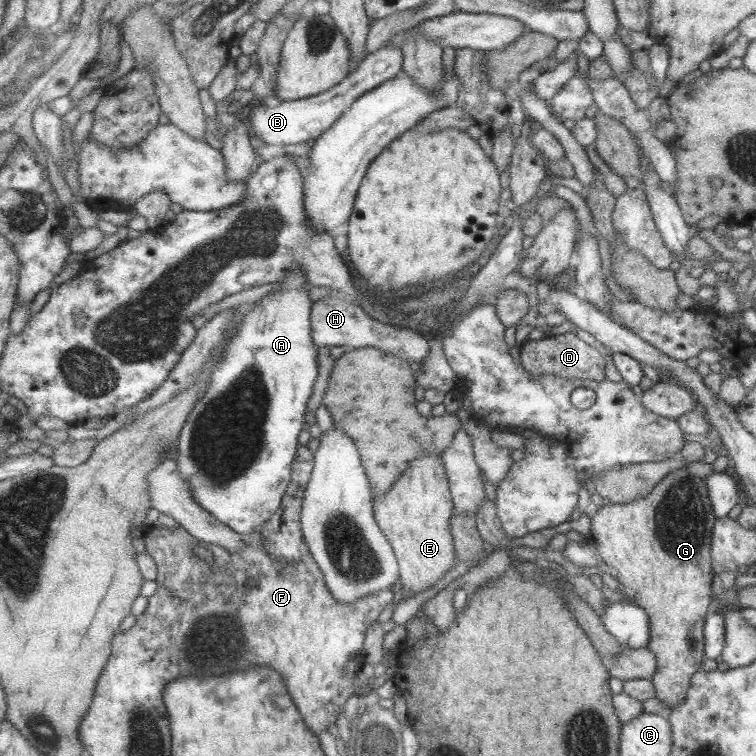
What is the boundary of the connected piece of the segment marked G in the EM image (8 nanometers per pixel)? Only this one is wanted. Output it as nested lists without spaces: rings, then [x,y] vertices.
[[[677,470],[665,475],[654,487],[649,494],[625,504],[603,503],[590,518],[590,535],[589,539],[593,543],[597,557],[606,565],[607,572],[611,577],[617,580],[621,585],[618,586],[617,592],[620,593],[620,600],[636,604],[641,607],[648,616],[649,623],[649,640],[646,647],[652,652],[656,660],[656,669],[650,676],[654,688],[654,697],[660,700],[663,705],[668,706],[667,710],[677,706],[687,694],[690,685],[691,675],[701,668],[704,660],[704,638],[702,628],[706,614],[709,612],[711,600],[711,581],[712,581],[712,562],[710,559],[710,540],[712,539],[712,528],[714,527],[716,516],[714,515],[708,492],[704,483],[704,477],[695,474],[687,474],[685,470]]]

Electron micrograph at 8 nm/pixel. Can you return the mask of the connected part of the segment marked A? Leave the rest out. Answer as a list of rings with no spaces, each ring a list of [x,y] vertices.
[[[296,266],[296,268],[290,271],[288,276],[278,280],[277,283],[280,284],[280,288],[274,294],[261,298],[260,301],[245,310],[240,326],[237,327],[239,335],[229,343],[229,348],[226,350],[225,355],[223,355],[223,359],[217,361],[217,367],[213,369],[210,389],[191,413],[178,441],[178,457],[176,461],[180,478],[186,480],[192,486],[192,495],[195,497],[195,500],[223,524],[229,525],[246,537],[257,536],[260,528],[266,522],[269,522],[273,515],[281,508],[285,493],[292,481],[292,472],[295,468],[298,450],[302,445],[301,436],[304,433],[303,428],[305,426],[303,424],[305,424],[305,414],[308,411],[308,402],[313,396],[317,378],[320,377],[320,347],[313,341],[314,303],[311,300],[311,295],[309,295],[310,284],[308,278],[304,276],[304,270],[300,266]]]

